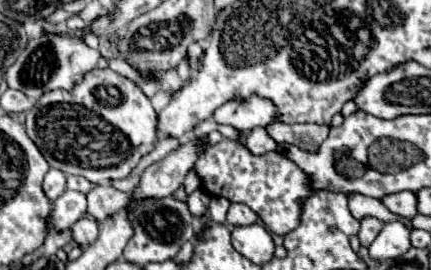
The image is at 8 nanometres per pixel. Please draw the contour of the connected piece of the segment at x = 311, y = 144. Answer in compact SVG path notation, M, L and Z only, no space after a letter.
M335 115L335 121L331 125L285 125L285 123L273 123L267 127L267 133L279 143L279 145L295 145L303 151L317 151L317 147L327 139L329 129L335 125L341 125L341 115Z

